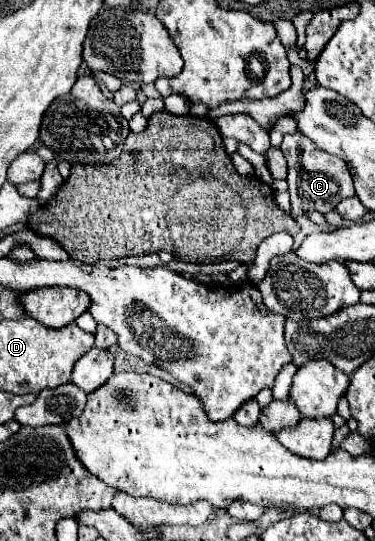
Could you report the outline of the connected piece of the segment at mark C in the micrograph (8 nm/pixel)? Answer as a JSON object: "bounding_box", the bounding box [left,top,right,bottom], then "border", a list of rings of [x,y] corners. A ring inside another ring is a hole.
{"bounding_box":[281,133,355,217],"border":[[[293,133],[293,135],[283,135],[283,145],[281,151],[289,163],[289,175],[287,175],[287,183],[289,183],[289,193],[291,193],[291,215],[299,217],[303,215],[307,209],[317,209],[319,213],[327,213],[333,211],[335,205],[345,199],[355,195],[355,189],[351,183],[351,171],[349,165],[339,159],[329,155],[327,151],[319,149],[309,137],[305,137],[303,133]]]}

